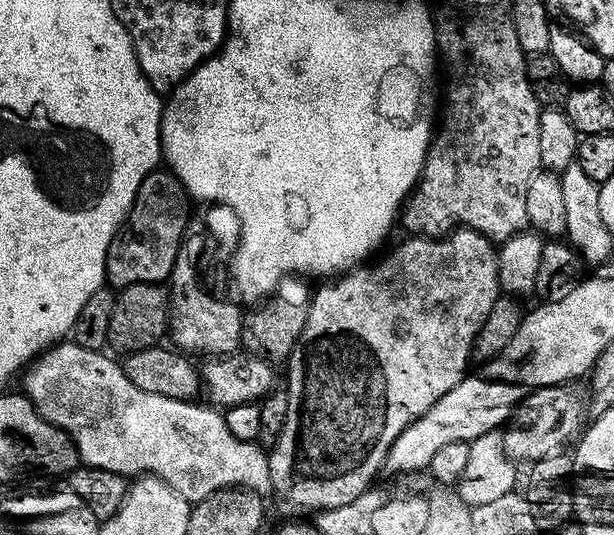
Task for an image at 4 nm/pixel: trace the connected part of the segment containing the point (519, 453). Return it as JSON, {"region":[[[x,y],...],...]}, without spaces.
{"region":[[[580,384],[543,386],[533,394],[526,395],[503,431],[508,457],[520,464],[535,464],[544,458],[559,455],[563,446],[571,447],[581,437],[586,426],[584,410],[586,414],[586,394],[584,398],[584,390]]]}

